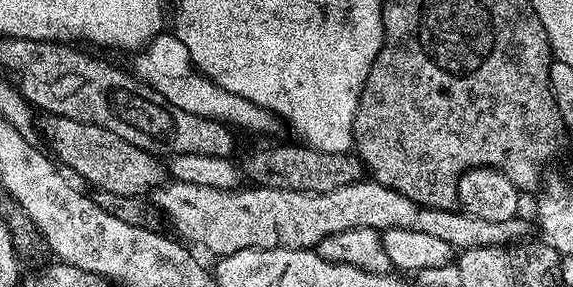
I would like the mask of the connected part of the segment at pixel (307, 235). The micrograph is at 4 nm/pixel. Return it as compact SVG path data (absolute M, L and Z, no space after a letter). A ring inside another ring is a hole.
M168 180L151 191L150 199L168 217L169 224L176 229L174 234L177 239L197 242L215 256L239 250L311 250L326 236L346 232L350 228L370 228L379 232L406 228L427 232L429 236L438 236L438 240L446 240L460 250L475 246L507 247L508 242L519 243L528 230L520 216L510 220L482 220L455 209L430 208L375 180L351 182L346 184L346 188L334 188L334 192L321 194L285 190L278 186L244 189L219 190L204 188L202 184Z

